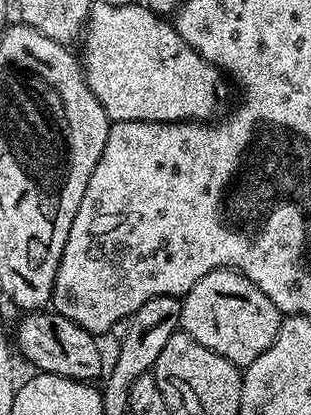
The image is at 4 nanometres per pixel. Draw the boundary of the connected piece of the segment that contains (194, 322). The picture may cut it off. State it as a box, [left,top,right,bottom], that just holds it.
[180,270,283,368]

